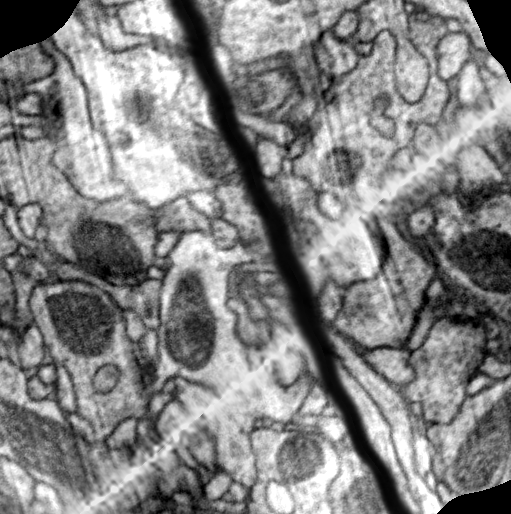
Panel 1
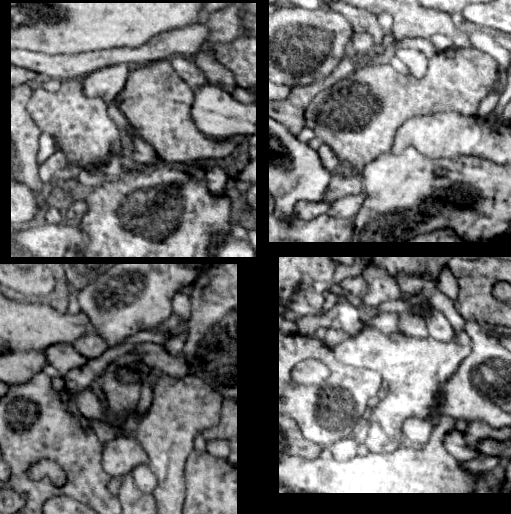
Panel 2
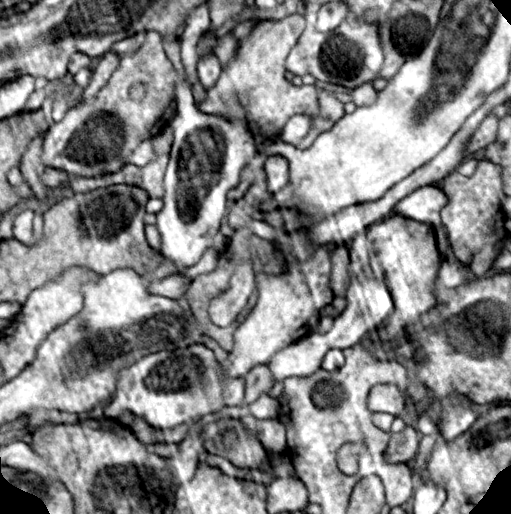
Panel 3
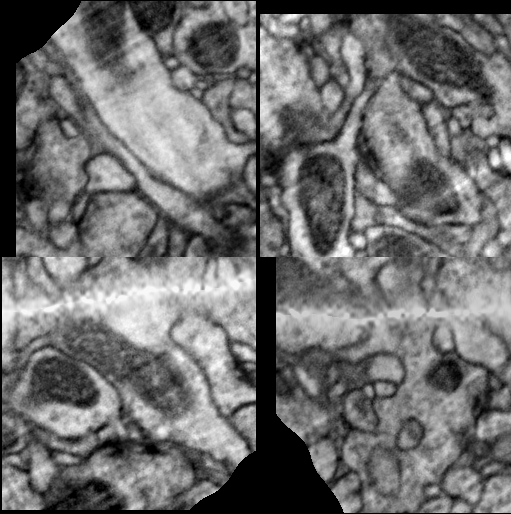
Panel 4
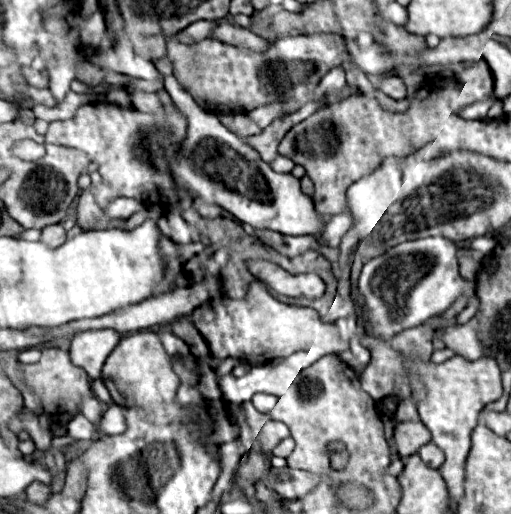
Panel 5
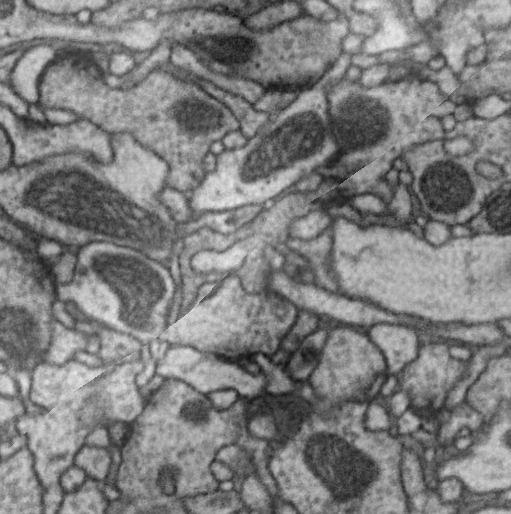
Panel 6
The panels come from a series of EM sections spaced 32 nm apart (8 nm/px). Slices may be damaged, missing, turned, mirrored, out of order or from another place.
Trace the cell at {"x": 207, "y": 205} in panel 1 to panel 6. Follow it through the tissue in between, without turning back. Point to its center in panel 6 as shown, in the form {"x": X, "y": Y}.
{"x": 171, "y": 198}

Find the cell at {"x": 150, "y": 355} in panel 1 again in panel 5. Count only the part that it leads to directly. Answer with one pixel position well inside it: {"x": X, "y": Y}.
{"x": 242, "y": 124}

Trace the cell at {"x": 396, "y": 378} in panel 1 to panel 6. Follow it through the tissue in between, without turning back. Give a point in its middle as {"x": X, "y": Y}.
{"x": 399, "y": 344}

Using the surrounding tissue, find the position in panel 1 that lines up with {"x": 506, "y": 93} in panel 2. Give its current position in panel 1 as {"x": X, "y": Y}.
{"x": 14, "y": 121}

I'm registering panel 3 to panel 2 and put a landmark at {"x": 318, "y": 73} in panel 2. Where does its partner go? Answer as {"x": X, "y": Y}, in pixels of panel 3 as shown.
{"x": 101, "y": 170}

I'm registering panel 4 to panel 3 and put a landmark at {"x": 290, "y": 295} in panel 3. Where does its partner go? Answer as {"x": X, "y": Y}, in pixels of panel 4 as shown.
{"x": 479, "y": 290}

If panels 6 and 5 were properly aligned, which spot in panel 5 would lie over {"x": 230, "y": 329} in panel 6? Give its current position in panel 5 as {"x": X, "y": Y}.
{"x": 259, "y": 333}

